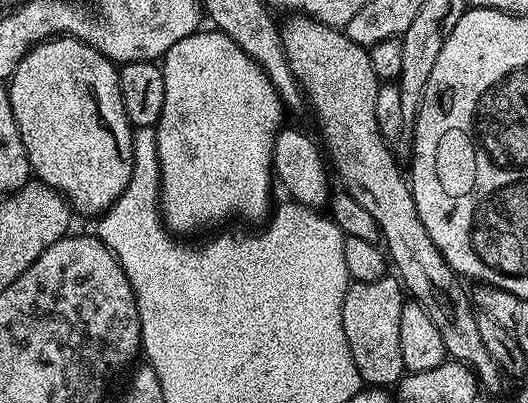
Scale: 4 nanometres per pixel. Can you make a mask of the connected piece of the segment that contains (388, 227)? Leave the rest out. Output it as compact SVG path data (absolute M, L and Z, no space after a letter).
M289 16L285 23L283 21L280 23L279 29L291 72L297 77L301 93L305 95L308 105L310 107L313 105L313 110L317 113L317 126L325 137L323 146L331 159L332 169L335 174L337 169L337 174L345 185L342 187L349 195L359 204L363 204L363 208L367 208L371 216L375 216L375 222L381 229L381 238L384 239L384 247L391 259L392 269L398 270L396 273L408 297L423 306L427 316L431 316L435 328L439 328L439 336L443 336L446 355L450 359L473 367L482 387L495 385L499 367L487 352L487 348L483 348L483 336L479 336L477 314L469 303L469 294L461 287L462 279L449 267L447 260L431 240L431 236L427 236L427 228L423 228L419 212L415 208L413 191L406 177L404 180L401 176L393 160L393 154L389 151L390 143L379 132L379 120L375 120L375 96L379 79L372 66L370 51L352 42L345 35L344 29L323 24L312 16Z

